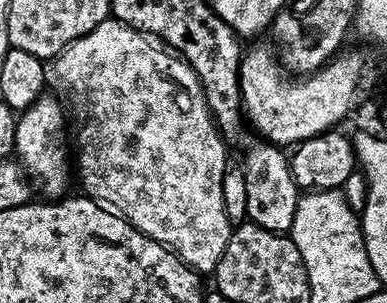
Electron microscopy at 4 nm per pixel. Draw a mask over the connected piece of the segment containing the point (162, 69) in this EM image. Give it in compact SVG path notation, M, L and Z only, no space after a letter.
M109 19L98 23L94 31L74 39L72 45L66 46L51 62L50 77L51 80L52 77L56 80L56 85L60 88L59 96L66 102L66 109L71 120L73 117L80 124L76 133L74 129L74 169L75 172L76 169L80 172L80 185L84 188L81 190L93 201L101 202L107 208L125 217L139 233L145 233L150 239L172 250L182 259L182 263L186 263L197 273L215 274L218 263L226 251L226 243L230 243L230 235L234 228L234 223L226 215L226 203L222 199L222 179L225 169L229 168L230 161L224 154L226 142L220 136L220 131L212 119L212 113L208 110L204 89L200 85L198 75L194 75L194 71L181 57L177 57L175 53L169 51L163 44L157 43L148 34L140 33L134 27L121 21Z

